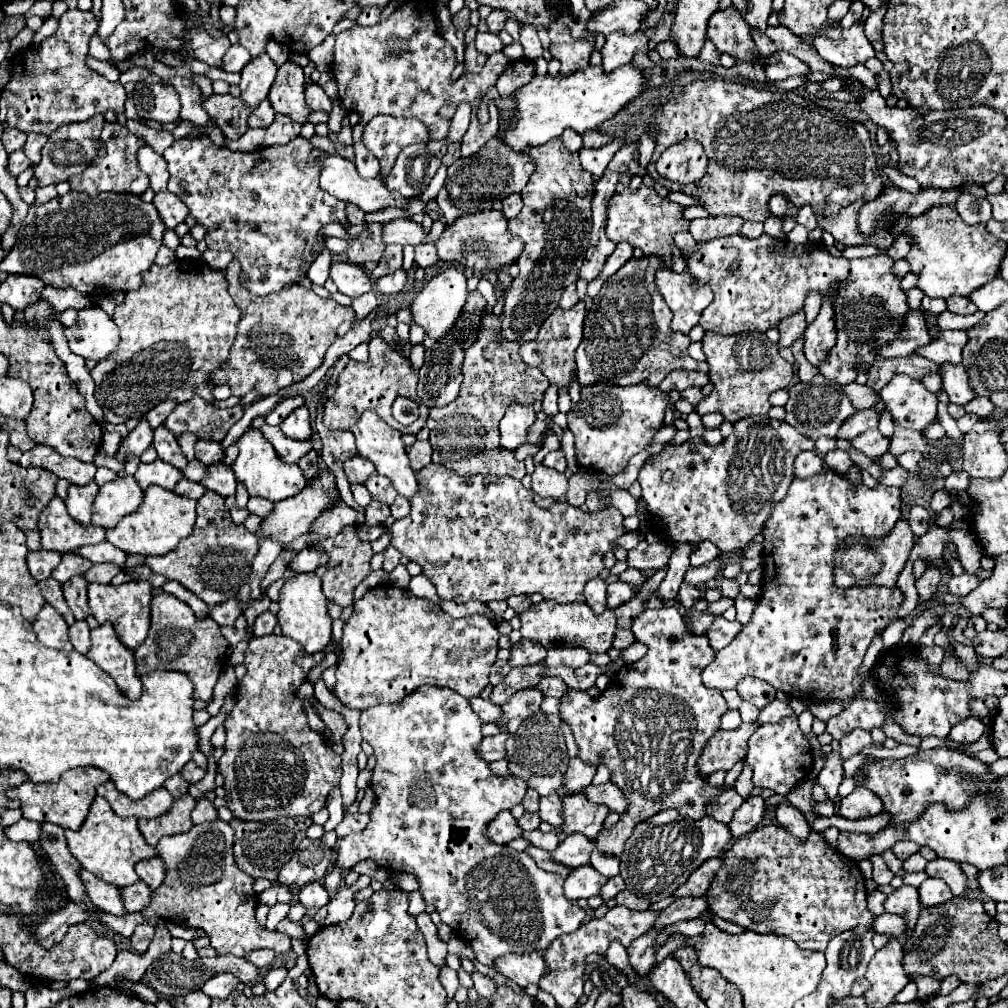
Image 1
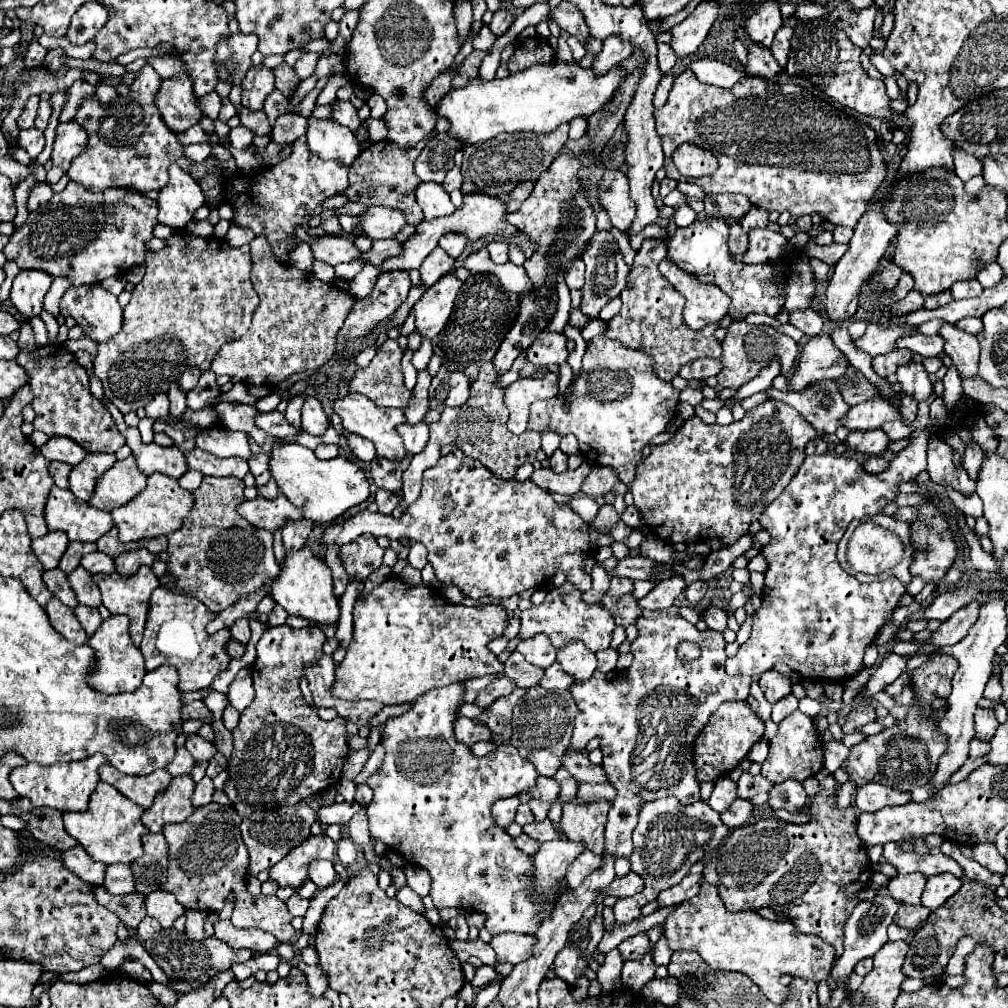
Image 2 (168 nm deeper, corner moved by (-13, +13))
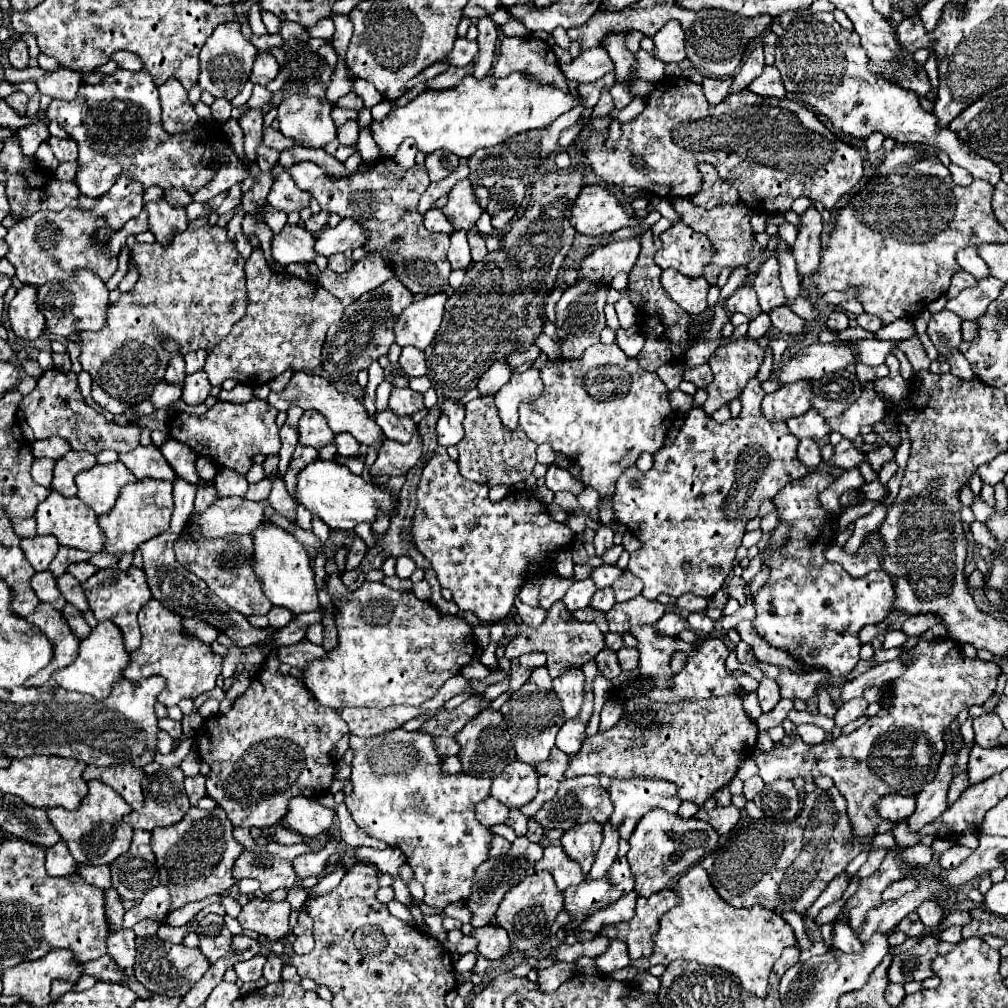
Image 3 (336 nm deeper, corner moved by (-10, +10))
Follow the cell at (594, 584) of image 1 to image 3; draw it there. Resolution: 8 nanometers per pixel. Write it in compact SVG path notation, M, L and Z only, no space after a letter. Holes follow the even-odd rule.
M585 578L585 580L579 580L569 586L567 594L563 596L563 604L569 612L573 612L579 608L585 608L593 594L595 594L595 584L591 578Z

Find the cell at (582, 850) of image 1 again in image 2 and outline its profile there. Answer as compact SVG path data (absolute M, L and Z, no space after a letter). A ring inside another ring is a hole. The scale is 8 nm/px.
M546 841L534 855L534 895L538 899L554 897L558 881L582 851L586 851L586 843L582 841Z

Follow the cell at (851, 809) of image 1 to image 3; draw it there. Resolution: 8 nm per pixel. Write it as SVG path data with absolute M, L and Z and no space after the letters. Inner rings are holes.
M891 794L891 796L879 800L877 812L879 812L883 818L901 822L901 820L907 820L907 818L913 814L915 802L917 802L915 796L899 796L899 794Z

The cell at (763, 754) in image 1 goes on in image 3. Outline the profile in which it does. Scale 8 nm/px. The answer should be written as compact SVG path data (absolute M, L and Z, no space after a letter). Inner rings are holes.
M947 636L933 640L919 638L915 648L903 650L899 654L899 660L907 666L907 670L887 686L889 692L885 694L889 698L889 710L881 708L879 714L869 718L861 728L857 728L851 734L841 734L837 738L823 740L821 744L815 746L805 744L799 736L795 738L785 736L779 744L775 744L771 752L759 752L757 756L753 756L759 768L759 776L763 778L765 784L771 784L773 780L779 778L793 780L797 776L801 778L815 778L821 774L831 776L835 786L839 786L839 790L847 798L847 816L851 820L853 834L857 838L873 838L875 834L886 833L894 826L893 821L883 819L877 814L875 804L887 794L919 794L923 786L929 784L929 776L937 774L937 762L943 756L943 752L941 754L933 750L929 752L929 726L949 726L959 710L975 704L983 704L995 692L997 678L1001 674L999 664L979 658L967 658L961 652L959 642Z

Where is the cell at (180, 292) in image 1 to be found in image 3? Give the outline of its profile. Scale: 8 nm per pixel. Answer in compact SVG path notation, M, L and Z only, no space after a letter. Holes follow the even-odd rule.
M197 218L189 222L189 228L183 234L177 234L163 250L155 244L139 244L129 250L131 260L139 270L139 280L133 290L121 294L117 302L107 308L107 322L99 332L79 332L77 344L81 346L79 362L85 372L91 374L91 398L109 410L111 414L123 414L127 406L141 404L147 400L155 388L155 382L163 380L169 354L163 350L159 336L177 340L181 344L181 354L205 348L213 350L219 340L223 340L231 326L243 318L247 310L247 292L245 292L245 260L237 252L233 240L227 236L227 228L209 224L209 220Z

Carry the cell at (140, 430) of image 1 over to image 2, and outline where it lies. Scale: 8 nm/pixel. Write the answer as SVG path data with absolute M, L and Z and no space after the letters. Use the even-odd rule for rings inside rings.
M156 395L146 407L144 407L144 411L146 411L146 417L150 417L150 419L164 419L166 417L166 407L168 407L170 403L168 403L168 395Z

